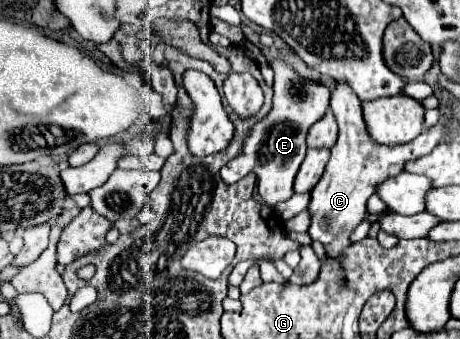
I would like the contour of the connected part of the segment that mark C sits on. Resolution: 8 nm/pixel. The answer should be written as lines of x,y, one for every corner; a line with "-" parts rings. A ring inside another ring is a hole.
335,82
335,90
331,94
331,108
339,124
339,138
331,148
331,158
319,178
317,186
311,190
311,226
309,236
313,240
321,240
325,246
325,254
329,260
341,258
343,250
347,250
351,242
351,232
365,218
365,206
369,196
373,194
373,182
381,178
389,178
389,174
399,174
401,164
409,158
419,158
429,154
443,138
443,128
435,126
427,132
421,132
415,140
397,146
383,146
373,142
365,130
365,122
361,116
361,102
351,94
345,82

